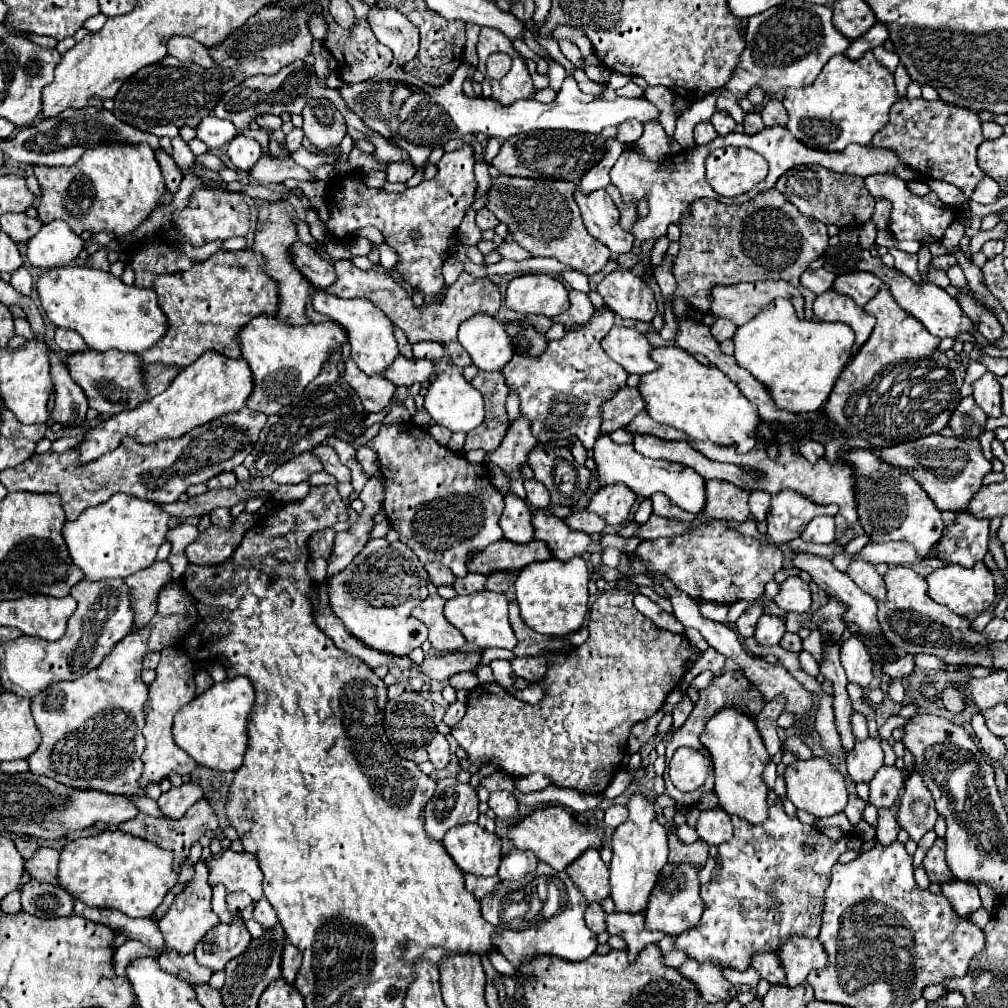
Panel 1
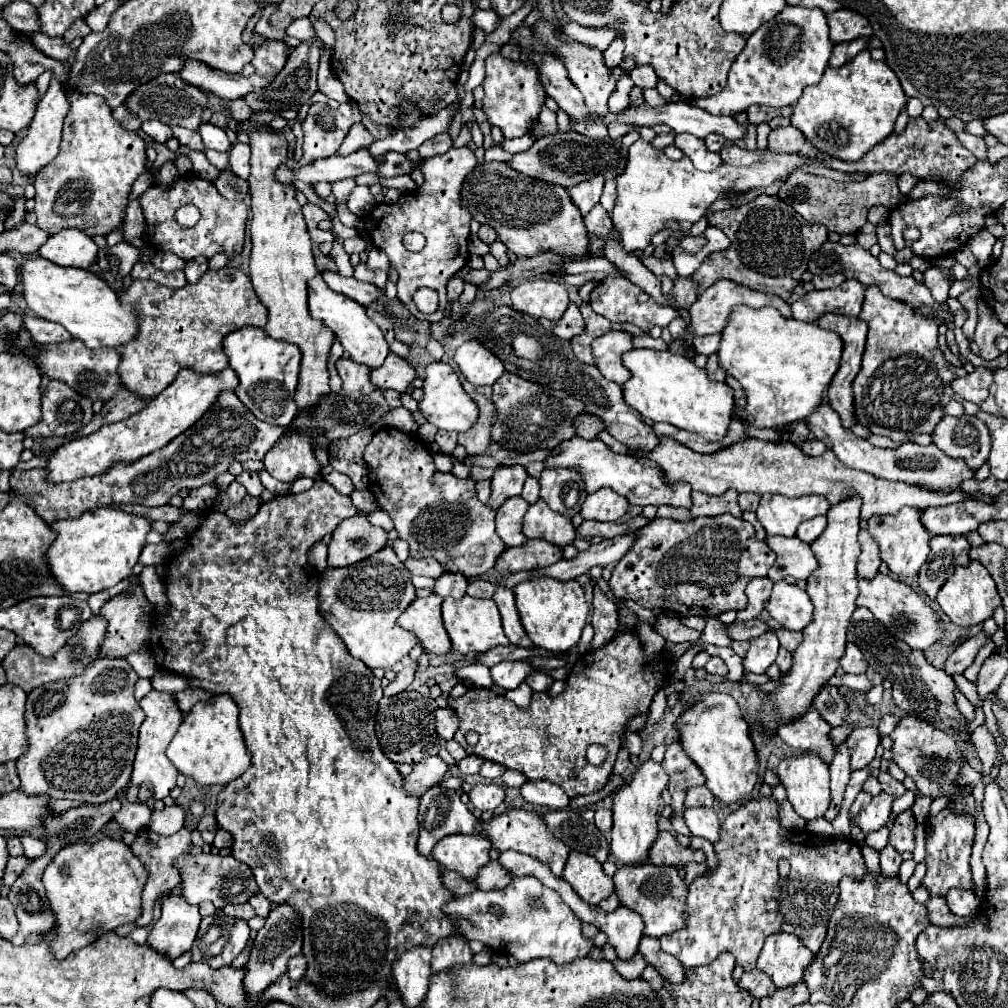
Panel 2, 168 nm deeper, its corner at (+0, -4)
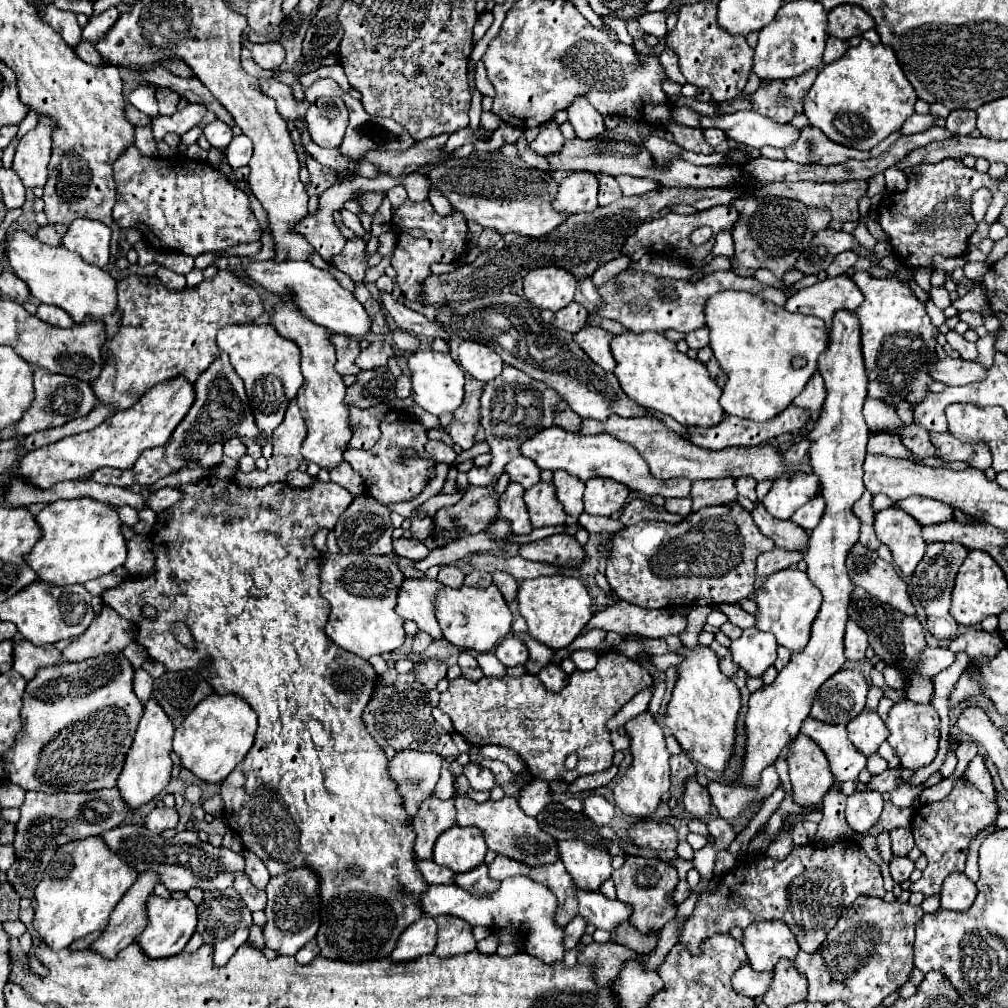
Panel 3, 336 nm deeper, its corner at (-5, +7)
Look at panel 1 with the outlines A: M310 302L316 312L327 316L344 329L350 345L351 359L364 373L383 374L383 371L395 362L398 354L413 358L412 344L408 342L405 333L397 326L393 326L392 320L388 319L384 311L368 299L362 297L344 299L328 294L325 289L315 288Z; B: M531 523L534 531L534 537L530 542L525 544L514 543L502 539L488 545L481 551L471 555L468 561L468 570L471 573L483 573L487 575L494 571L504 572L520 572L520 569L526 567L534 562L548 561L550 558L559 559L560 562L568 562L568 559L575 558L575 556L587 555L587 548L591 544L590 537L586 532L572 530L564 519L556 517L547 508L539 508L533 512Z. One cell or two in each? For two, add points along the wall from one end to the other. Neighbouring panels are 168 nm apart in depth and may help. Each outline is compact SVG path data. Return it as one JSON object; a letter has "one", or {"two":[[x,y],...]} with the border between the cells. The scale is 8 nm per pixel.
{"A":{"two":[[393,326],[392,333],[399,353]]},"B":{"two":[[532,538],[544,542],[553,557]]}}

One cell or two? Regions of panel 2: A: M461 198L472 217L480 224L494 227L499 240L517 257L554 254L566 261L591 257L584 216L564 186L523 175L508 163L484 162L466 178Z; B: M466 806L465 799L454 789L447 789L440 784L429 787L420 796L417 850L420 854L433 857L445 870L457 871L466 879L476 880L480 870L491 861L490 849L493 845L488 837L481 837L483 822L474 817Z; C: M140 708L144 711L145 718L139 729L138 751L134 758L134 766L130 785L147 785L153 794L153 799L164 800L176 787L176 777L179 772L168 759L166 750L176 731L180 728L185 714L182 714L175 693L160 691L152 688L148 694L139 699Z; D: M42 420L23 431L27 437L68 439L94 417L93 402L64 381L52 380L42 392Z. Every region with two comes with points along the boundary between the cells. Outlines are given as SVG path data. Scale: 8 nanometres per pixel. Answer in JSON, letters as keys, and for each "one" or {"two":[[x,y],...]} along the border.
{"A":"one","B":{"two":[[479,834],[453,833],[446,835],[433,847],[431,855]]},"C":"one","D":"one"}

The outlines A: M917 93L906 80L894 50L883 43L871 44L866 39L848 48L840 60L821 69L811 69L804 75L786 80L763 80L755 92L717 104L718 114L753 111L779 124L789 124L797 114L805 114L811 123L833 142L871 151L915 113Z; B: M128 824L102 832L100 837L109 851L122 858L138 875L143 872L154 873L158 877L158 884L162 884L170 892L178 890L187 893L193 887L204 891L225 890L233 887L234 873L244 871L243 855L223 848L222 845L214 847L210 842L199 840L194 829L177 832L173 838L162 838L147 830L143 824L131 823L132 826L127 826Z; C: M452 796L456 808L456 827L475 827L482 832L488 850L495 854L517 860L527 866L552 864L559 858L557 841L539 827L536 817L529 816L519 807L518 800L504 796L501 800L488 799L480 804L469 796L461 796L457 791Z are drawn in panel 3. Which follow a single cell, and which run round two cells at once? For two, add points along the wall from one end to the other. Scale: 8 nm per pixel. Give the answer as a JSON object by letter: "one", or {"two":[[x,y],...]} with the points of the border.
{"A":{"two":[[819,70],[803,99],[804,112]]},"B":"one","C":"one"}

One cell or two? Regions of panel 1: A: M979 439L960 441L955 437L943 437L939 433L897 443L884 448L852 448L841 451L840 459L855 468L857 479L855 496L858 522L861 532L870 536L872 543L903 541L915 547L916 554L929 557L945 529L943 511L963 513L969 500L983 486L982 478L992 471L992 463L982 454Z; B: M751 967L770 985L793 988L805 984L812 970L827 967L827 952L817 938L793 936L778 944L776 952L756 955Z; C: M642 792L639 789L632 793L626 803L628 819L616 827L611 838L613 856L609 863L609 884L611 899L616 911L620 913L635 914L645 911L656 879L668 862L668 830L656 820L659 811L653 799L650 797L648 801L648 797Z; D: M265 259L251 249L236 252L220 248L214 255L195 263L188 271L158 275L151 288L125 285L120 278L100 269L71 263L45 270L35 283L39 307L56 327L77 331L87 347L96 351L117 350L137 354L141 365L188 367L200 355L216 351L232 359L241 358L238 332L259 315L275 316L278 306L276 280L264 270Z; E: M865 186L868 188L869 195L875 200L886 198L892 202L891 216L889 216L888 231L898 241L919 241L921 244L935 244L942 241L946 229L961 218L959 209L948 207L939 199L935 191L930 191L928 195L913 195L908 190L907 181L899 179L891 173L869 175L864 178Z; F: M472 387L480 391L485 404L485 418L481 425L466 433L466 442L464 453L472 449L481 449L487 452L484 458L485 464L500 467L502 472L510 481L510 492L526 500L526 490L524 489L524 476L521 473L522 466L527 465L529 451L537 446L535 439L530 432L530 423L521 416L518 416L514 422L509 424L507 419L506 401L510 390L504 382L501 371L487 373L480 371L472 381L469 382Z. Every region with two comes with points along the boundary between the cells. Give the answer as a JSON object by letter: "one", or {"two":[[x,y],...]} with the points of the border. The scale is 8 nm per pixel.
{"A":{"two":[[870,449],[876,457],[909,474],[931,498],[940,512]]},"B":{"two":[[776,952],[776,957],[783,970],[785,984]]},"C":"one","D":{"two":[[151,287],[155,292],[159,309],[166,318],[167,328],[153,345],[137,354]]},"E":"one","F":{"two":[[509,424],[499,444],[493,450],[487,452]]}}

